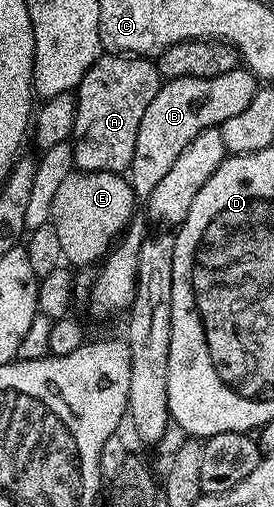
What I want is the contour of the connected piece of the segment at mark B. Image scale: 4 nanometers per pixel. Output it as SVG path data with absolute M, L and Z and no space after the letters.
M243 66L215 78L173 79L160 85L138 127L137 144L127 172L136 199L147 199L157 182L169 172L169 167L197 134L219 127L234 115L241 114L258 89L258 79Z

